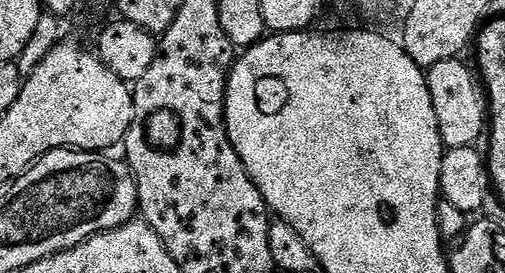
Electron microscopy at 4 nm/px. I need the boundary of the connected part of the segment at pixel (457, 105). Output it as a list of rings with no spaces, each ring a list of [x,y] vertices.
[[[448,58],[428,67],[427,70],[431,104],[435,108],[439,136],[444,146],[450,150],[477,146],[487,130],[487,95],[474,67],[472,65],[469,67],[467,63],[461,61],[465,60]]]

